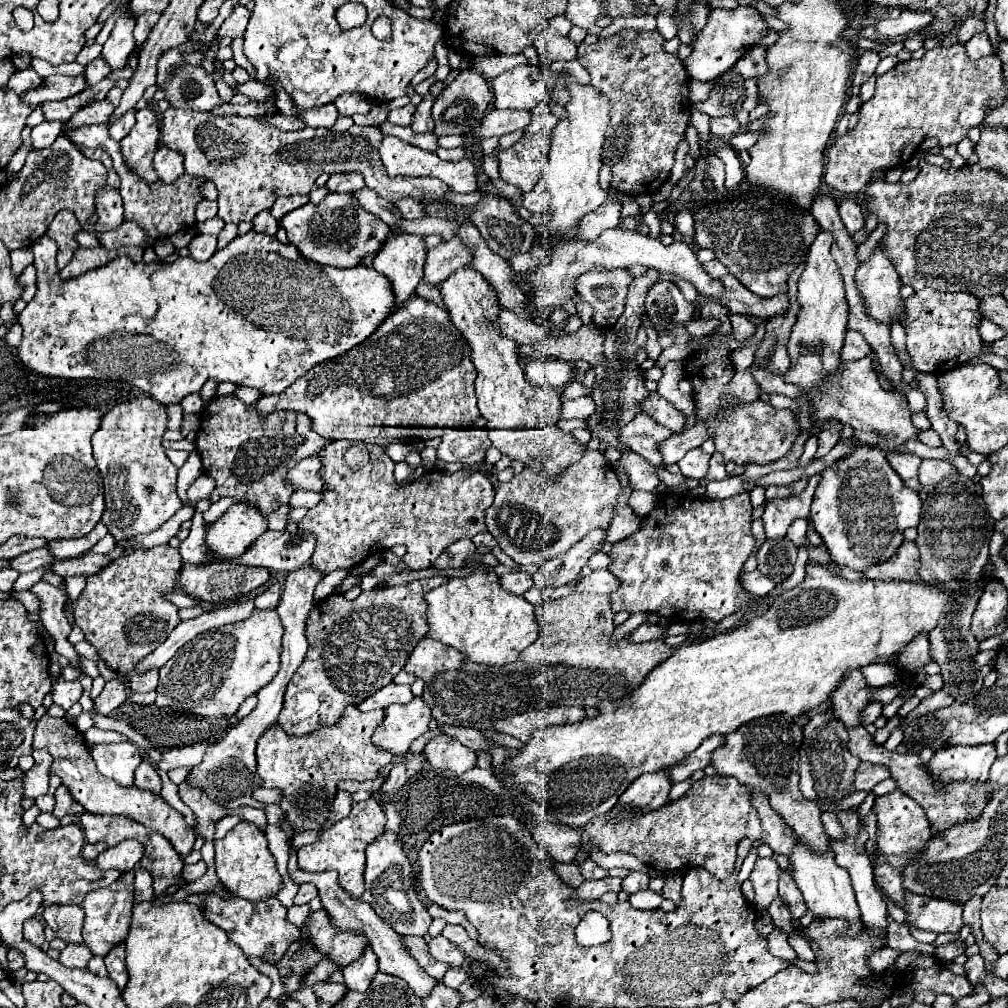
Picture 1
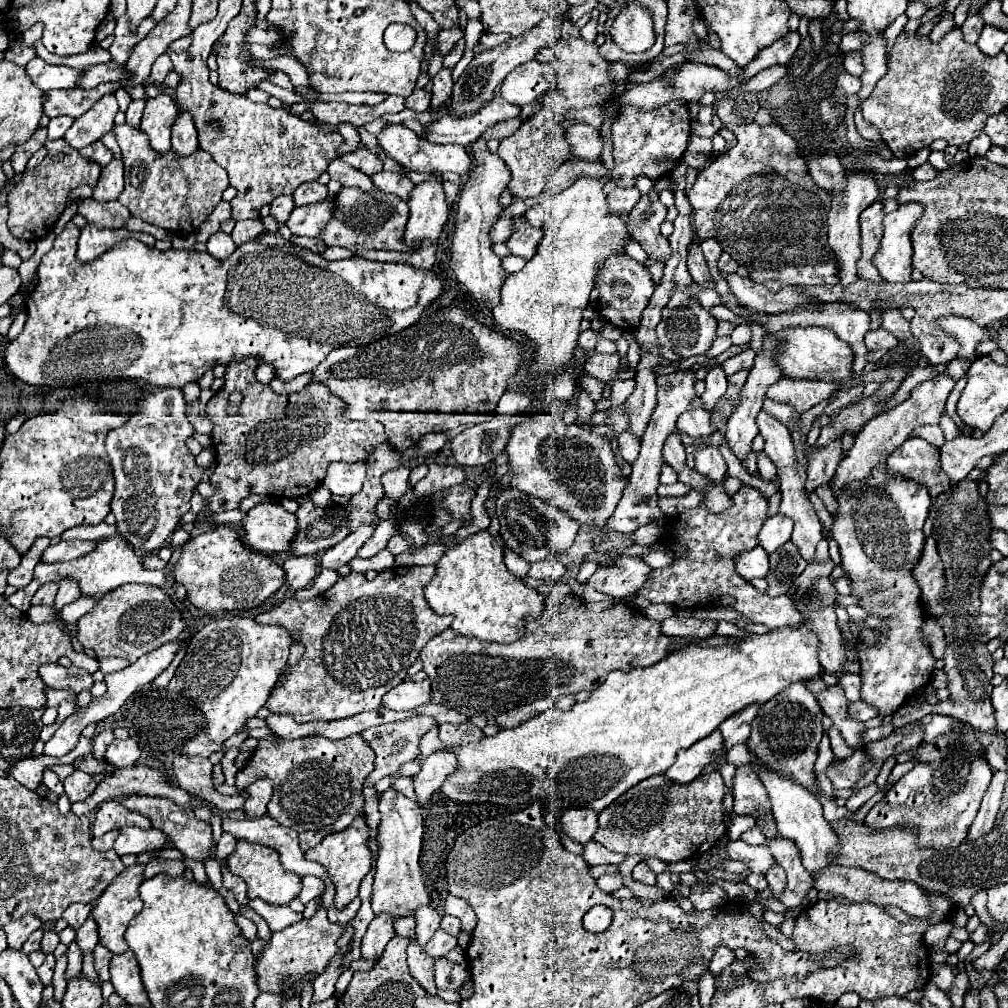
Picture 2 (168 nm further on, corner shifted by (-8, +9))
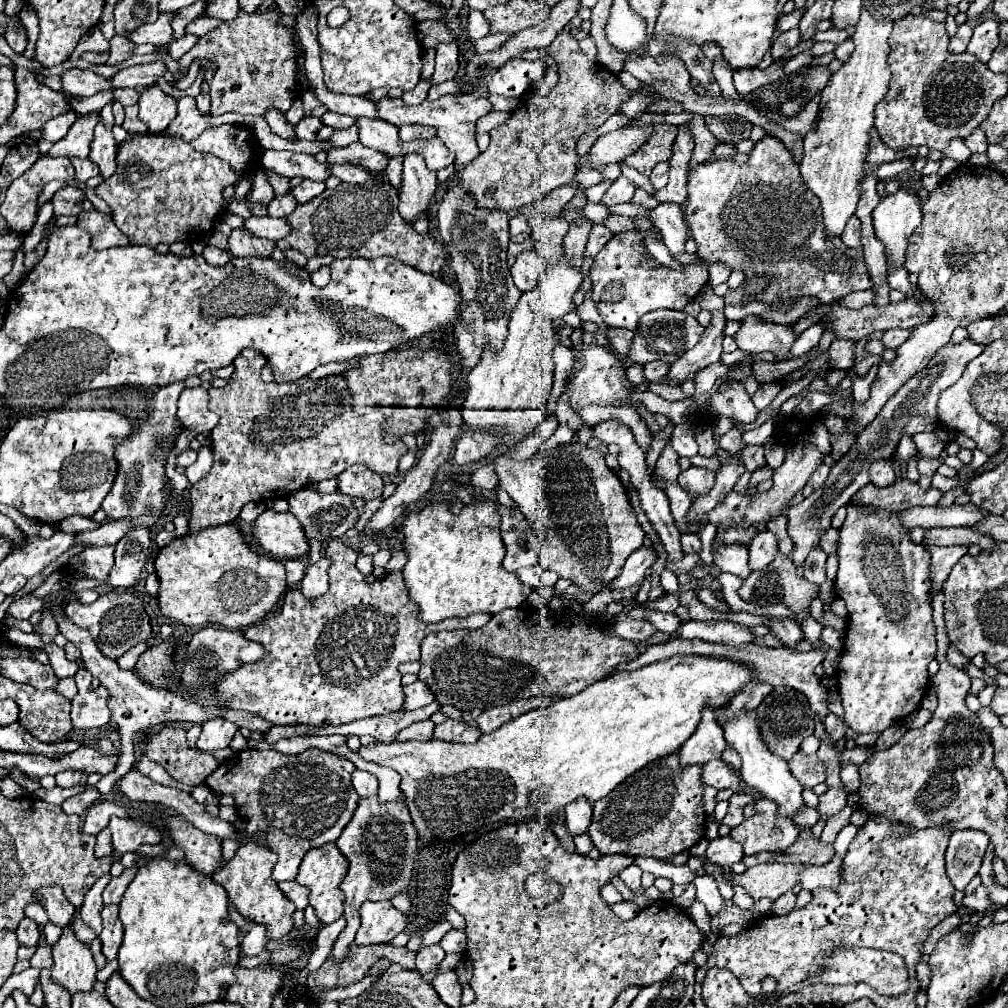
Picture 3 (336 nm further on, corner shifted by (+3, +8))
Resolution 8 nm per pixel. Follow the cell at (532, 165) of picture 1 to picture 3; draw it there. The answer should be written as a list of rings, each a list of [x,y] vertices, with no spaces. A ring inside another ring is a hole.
[[[559,32],[557,38],[549,46],[549,54],[559,66],[557,86],[549,92],[549,96],[537,96],[535,100],[513,110],[511,118],[505,124],[491,130],[489,132],[489,136],[491,136],[489,148],[485,152],[481,152],[477,156],[477,160],[473,164],[469,164],[461,174],[461,186],[467,192],[471,192],[471,196],[475,196],[479,208],[509,212],[509,210],[515,210],[517,206],[531,204],[531,202],[547,196],[551,190],[555,190],[559,186],[565,186],[577,172],[575,144],[577,144],[579,136],[599,128],[611,114],[619,112],[621,100],[625,100],[631,94],[629,90],[625,90],[619,84],[619,80],[613,72],[609,72],[601,64],[593,64],[581,52],[577,40],[571,34]]]

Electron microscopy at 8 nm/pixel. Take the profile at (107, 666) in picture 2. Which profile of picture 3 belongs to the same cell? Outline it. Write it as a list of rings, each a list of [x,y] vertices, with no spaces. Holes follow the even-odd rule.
[[[139,644],[139,646],[131,648],[123,658],[117,658],[119,668],[123,668],[123,670],[133,670],[133,668],[135,668],[135,662],[139,660],[139,656],[141,656],[145,650],[147,650],[147,644]]]

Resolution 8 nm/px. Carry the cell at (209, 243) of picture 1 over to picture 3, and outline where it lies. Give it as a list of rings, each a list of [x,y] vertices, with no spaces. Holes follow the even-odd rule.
[[[211,244],[205,246],[203,258],[205,258],[211,266],[225,266],[225,264],[231,260],[231,256],[229,256],[225,250],[221,250],[221,248],[217,248],[217,246],[211,246]]]

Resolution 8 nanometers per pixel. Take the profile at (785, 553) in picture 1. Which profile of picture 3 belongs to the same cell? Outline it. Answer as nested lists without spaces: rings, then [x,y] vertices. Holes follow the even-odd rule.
[[[769,566],[763,572],[751,572],[751,576],[743,582],[737,594],[745,602],[753,602],[757,606],[779,604],[783,596],[783,588],[779,586],[779,572]]]

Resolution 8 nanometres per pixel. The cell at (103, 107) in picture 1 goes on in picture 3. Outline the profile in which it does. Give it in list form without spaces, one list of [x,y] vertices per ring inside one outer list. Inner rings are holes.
[[[99,112],[81,114],[75,120],[75,124],[69,128],[67,136],[53,144],[53,148],[49,150],[49,156],[53,156],[53,158],[57,158],[57,156],[87,158],[89,146],[93,140],[93,128],[95,128],[95,124],[99,124],[99,116],[101,116]]]

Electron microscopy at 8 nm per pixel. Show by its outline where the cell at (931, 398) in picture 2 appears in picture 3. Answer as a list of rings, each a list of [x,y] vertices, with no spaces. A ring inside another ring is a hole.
[[[969,338],[957,346],[953,346],[953,344],[943,346],[921,372],[917,372],[901,390],[897,390],[889,398],[889,402],[883,406],[879,416],[857,434],[851,450],[845,452],[841,456],[841,460],[835,462],[835,466],[831,468],[831,474],[829,474],[827,482],[823,484],[823,488],[813,490],[813,494],[807,496],[801,504],[787,508],[787,518],[789,518],[787,532],[789,532],[791,540],[795,542],[795,550],[791,552],[793,564],[803,564],[809,550],[819,546],[819,536],[831,526],[833,514],[841,506],[845,506],[857,490],[861,490],[863,486],[867,486],[871,482],[869,480],[869,462],[889,460],[895,454],[895,448],[903,434],[913,436],[917,432],[931,432],[937,428],[939,394],[943,390],[947,390],[949,386],[953,386],[961,378],[961,372],[965,370],[965,366],[981,352],[983,352],[983,346],[971,342]]]

